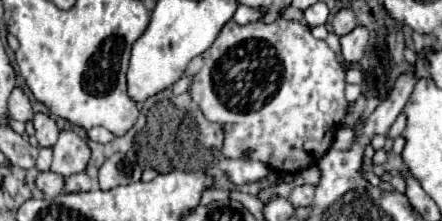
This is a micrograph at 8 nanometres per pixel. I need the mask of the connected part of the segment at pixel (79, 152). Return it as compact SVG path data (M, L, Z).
M61 132L57 144L53 146L51 170L61 176L73 176L85 170L91 150L75 132Z

